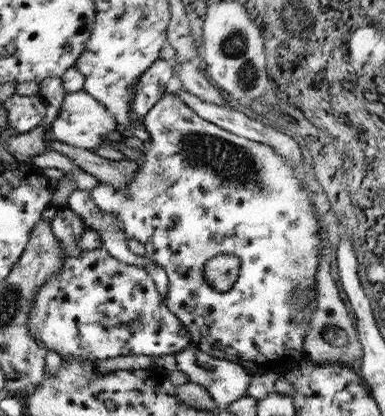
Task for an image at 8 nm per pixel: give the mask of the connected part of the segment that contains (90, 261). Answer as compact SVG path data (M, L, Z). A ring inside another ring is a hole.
M54 207L50 215L49 227L61 246L63 265L39 287L29 309L29 332L35 340L43 342L47 351L55 350L63 360L81 358L96 361L120 355L174 355L191 344L187 330L158 297L155 285L145 269L120 262L111 257L105 248L80 250L75 241L84 230L85 223L68 207Z

